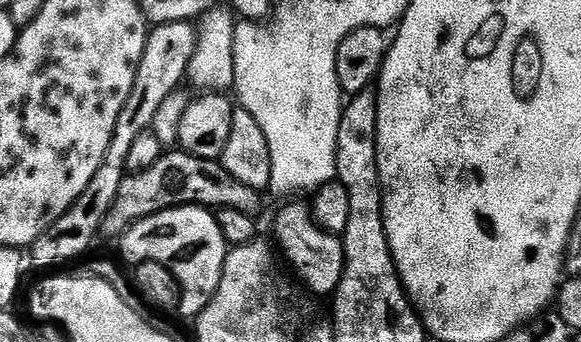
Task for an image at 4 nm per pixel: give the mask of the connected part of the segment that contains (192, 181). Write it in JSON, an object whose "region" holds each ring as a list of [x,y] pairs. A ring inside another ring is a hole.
{"region":[[[166,151],[160,160],[148,167],[148,171],[127,173],[122,178],[120,191],[116,191],[116,199],[108,211],[104,229],[105,232],[121,235],[137,221],[143,221],[165,209],[179,209],[182,205],[235,209],[258,219],[262,213],[262,197],[259,190],[240,183],[240,179],[232,179],[221,160],[209,161],[190,153]]]}

